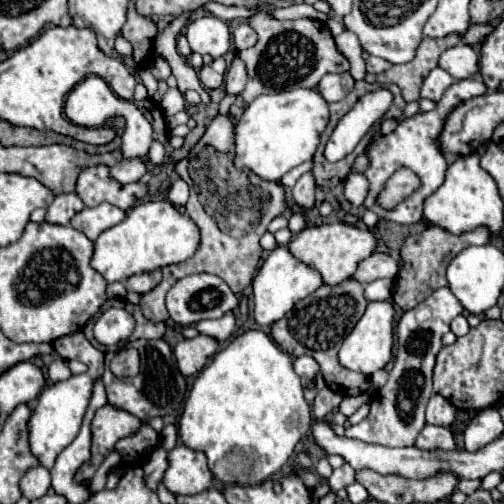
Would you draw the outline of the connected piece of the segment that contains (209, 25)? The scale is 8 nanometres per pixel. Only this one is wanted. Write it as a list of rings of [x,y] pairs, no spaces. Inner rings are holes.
[[[204,15],[200,19],[194,19],[188,25],[186,37],[194,53],[200,55],[208,53],[214,59],[222,57],[230,49],[230,29],[222,19],[214,15]]]

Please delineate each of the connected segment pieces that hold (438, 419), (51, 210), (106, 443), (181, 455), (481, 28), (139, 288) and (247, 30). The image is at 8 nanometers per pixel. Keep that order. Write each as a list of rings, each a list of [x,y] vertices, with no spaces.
[[[434,395],[428,401],[426,421],[430,425],[444,425],[444,427],[448,427],[454,421],[454,415],[456,415],[456,407],[448,399],[444,399],[442,395]]]
[[[62,193],[54,199],[54,203],[48,207],[46,221],[48,223],[58,223],[58,225],[68,225],[70,219],[84,209],[82,199],[78,193]]]
[[[104,405],[102,409],[98,409],[92,421],[92,459],[76,473],[76,479],[80,483],[90,481],[96,469],[100,467],[100,463],[114,449],[116,441],[134,435],[140,427],[142,421],[124,409],[112,405]]]
[[[178,443],[170,451],[170,467],[164,473],[162,483],[174,495],[196,495],[212,485],[212,471],[206,465],[206,455],[194,451],[184,443]]]
[[[490,23],[470,25],[468,31],[462,35],[462,43],[466,43],[466,45],[478,45],[478,43],[482,43],[482,39],[484,39],[486,35],[492,33],[492,29],[494,29],[494,27],[492,27]]]
[[[160,269],[156,271],[150,271],[150,273],[140,273],[140,275],[132,275],[128,281],[126,281],[126,289],[128,291],[134,291],[138,295],[144,295],[148,291],[152,291],[162,279],[162,273]]]
[[[240,23],[236,29],[234,29],[234,43],[236,43],[236,49],[242,51],[242,49],[248,49],[256,43],[256,31],[248,25],[248,23]]]

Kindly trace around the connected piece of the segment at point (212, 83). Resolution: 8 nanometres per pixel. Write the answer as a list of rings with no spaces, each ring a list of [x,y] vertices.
[[[204,65],[204,67],[200,69],[198,77],[200,77],[200,81],[202,81],[202,85],[204,85],[206,89],[218,89],[218,87],[224,83],[224,75],[216,73],[210,65]]]

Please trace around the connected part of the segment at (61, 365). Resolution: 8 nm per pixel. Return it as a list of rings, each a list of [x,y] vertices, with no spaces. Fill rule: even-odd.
[[[56,359],[56,361],[52,361],[50,363],[50,367],[48,367],[48,377],[56,383],[56,381],[64,381],[64,379],[68,379],[72,373],[70,373],[70,369],[68,369],[68,363],[64,361],[64,359]]]

